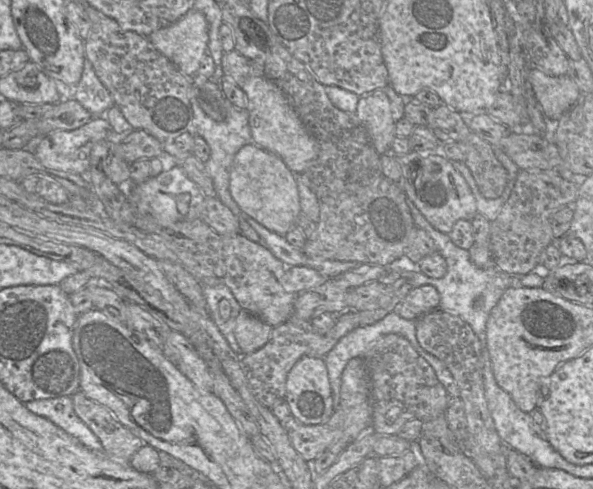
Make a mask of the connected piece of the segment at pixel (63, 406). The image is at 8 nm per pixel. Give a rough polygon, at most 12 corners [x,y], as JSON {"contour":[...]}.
{"contour":[[70,396],[34,400],[29,411],[48,419],[85,447],[103,452],[77,417]]}

